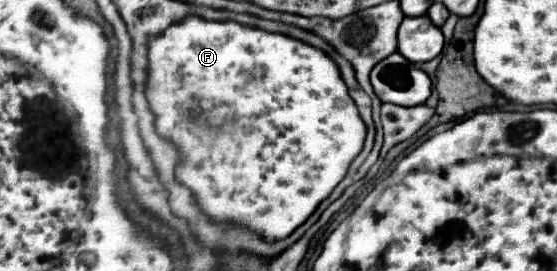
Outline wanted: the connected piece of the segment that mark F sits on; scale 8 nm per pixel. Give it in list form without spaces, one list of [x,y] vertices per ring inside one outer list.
[[[186,16],[182,22],[170,24],[162,34],[150,36],[150,40],[146,40],[146,46],[148,46],[146,100],[150,104],[150,110],[156,116],[156,122],[154,122],[156,132],[176,144],[176,148],[182,156],[182,162],[174,170],[176,180],[180,184],[186,184],[188,190],[192,190],[194,200],[198,200],[196,204],[208,216],[208,220],[212,224],[242,226],[242,228],[252,230],[266,242],[278,242],[278,240],[288,238],[300,224],[304,224],[312,216],[312,212],[318,208],[318,204],[322,200],[326,200],[332,194],[332,190],[342,182],[352,160],[360,154],[360,150],[364,146],[366,124],[360,118],[358,108],[348,94],[348,88],[342,80],[338,64],[334,64],[334,60],[330,56],[326,56],[322,50],[318,50],[298,38],[290,38],[290,36],[284,36],[278,32],[264,32],[260,28],[244,26],[244,24],[238,24],[232,20],[216,22],[216,20],[200,18],[200,16]]]

